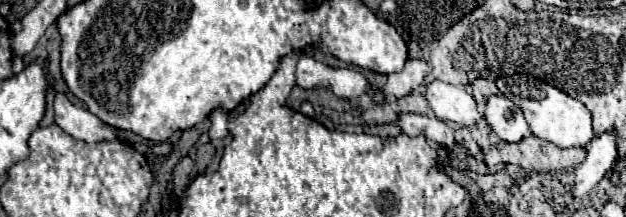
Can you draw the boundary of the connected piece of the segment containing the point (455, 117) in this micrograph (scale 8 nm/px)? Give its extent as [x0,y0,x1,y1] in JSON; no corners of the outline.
[425,80,481,126]

